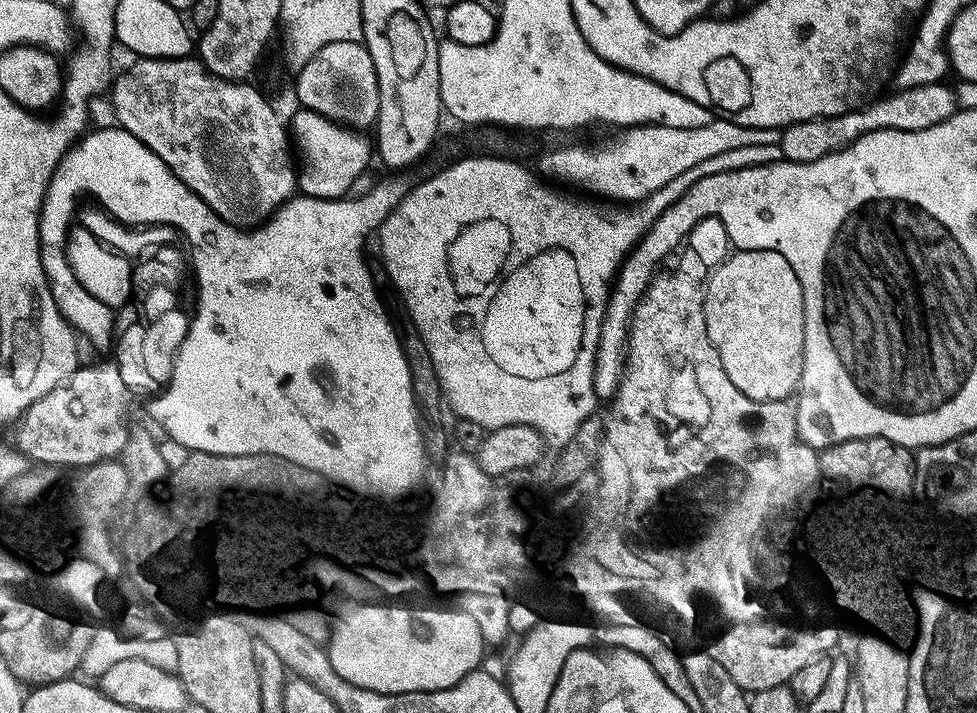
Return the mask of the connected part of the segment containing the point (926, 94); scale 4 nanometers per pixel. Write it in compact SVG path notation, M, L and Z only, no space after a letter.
M941 82L922 88L905 88L897 91L895 93L897 96L888 96L885 100L870 105L869 108L861 107L859 110L847 112L844 116L830 116L822 120L792 124L783 129L778 146L787 163L809 164L818 162L835 152L841 152L866 134L874 134L882 130L899 132L930 130L930 126L946 122L958 111L956 96L947 88L948 86L947 83Z

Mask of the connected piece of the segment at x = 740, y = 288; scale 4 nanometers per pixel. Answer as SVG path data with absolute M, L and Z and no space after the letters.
M752 251L731 255L709 277L704 313L710 340L738 390L751 401L763 404L791 399L797 393L805 364L805 294L794 268L780 252Z

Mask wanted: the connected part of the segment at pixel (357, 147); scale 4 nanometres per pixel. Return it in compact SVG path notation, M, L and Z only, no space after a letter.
M300 110L290 120L290 136L298 153L298 188L305 197L322 200L342 200L360 180L360 175L374 160L374 148L367 135L333 123L316 112Z

